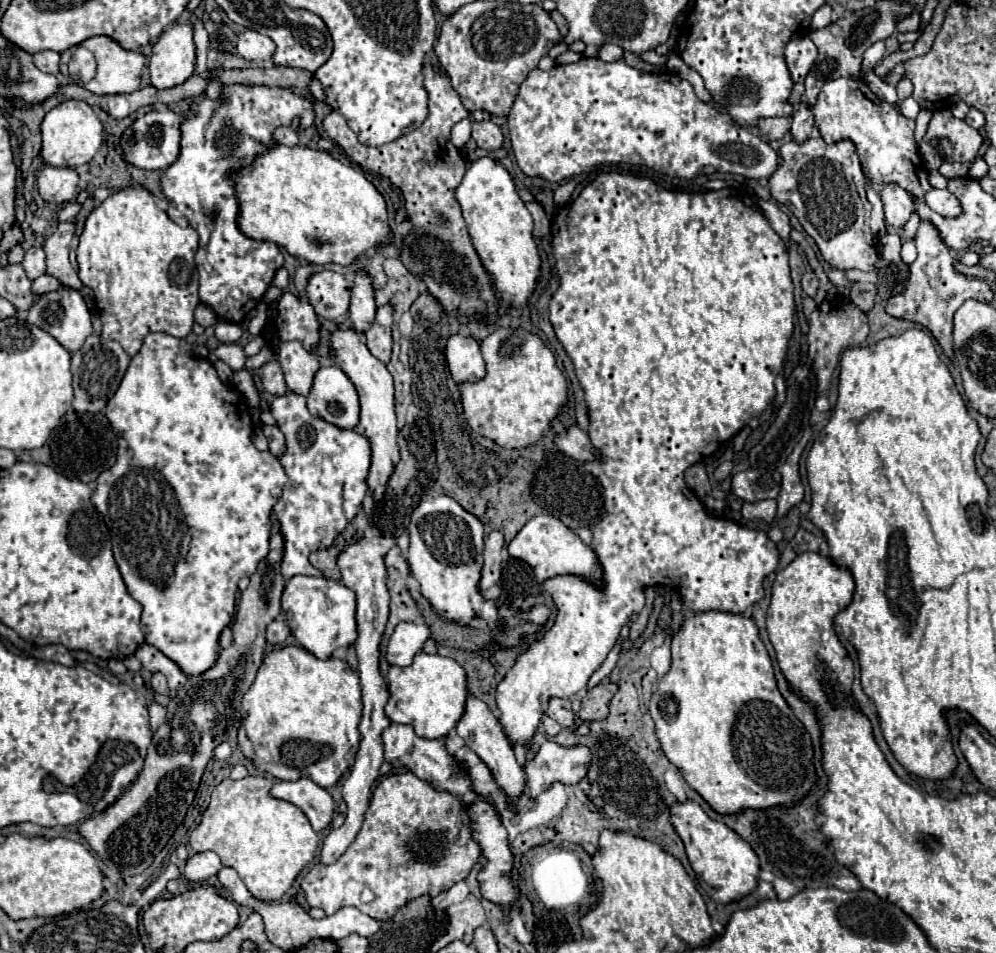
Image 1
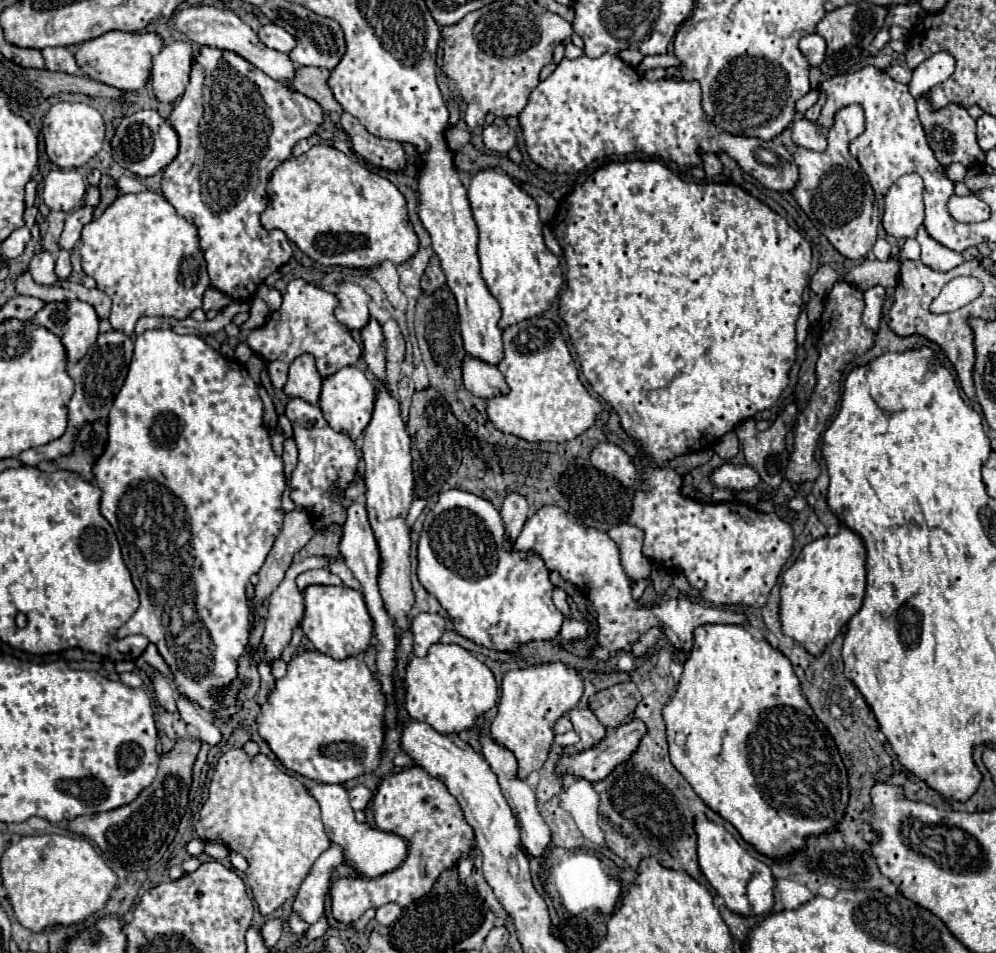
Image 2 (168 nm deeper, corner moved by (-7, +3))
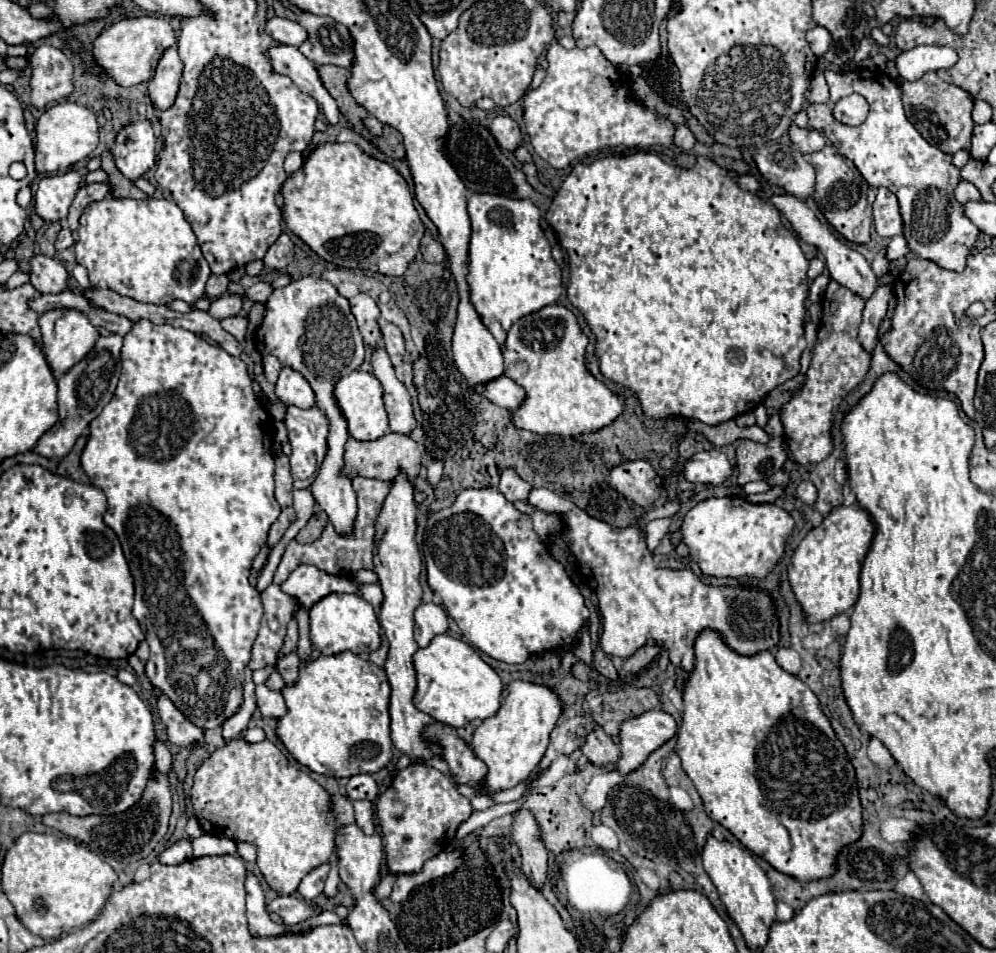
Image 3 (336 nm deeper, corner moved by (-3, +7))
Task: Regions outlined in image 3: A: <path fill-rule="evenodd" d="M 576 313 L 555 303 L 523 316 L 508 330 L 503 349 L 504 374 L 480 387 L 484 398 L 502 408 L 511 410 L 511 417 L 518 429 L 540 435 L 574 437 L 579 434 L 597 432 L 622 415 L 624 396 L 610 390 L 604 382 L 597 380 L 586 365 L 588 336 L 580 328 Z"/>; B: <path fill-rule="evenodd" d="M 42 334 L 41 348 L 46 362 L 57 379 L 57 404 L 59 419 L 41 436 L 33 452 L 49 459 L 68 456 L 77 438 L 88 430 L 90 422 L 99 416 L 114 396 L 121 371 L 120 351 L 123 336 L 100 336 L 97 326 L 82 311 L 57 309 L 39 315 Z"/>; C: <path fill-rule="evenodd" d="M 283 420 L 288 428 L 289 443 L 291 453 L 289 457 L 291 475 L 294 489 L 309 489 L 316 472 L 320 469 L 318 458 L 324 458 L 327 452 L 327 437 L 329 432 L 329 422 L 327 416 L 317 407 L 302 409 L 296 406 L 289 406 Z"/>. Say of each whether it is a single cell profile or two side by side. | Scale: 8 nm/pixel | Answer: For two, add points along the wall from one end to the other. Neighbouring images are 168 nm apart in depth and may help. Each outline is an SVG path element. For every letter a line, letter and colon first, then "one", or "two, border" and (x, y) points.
A: two, border (502, 375), (513, 379), (525, 391), (525, 397), (521, 404), (512, 411)
B: two, border (101, 336), (80, 361), (75, 363), (57, 379)
C: one

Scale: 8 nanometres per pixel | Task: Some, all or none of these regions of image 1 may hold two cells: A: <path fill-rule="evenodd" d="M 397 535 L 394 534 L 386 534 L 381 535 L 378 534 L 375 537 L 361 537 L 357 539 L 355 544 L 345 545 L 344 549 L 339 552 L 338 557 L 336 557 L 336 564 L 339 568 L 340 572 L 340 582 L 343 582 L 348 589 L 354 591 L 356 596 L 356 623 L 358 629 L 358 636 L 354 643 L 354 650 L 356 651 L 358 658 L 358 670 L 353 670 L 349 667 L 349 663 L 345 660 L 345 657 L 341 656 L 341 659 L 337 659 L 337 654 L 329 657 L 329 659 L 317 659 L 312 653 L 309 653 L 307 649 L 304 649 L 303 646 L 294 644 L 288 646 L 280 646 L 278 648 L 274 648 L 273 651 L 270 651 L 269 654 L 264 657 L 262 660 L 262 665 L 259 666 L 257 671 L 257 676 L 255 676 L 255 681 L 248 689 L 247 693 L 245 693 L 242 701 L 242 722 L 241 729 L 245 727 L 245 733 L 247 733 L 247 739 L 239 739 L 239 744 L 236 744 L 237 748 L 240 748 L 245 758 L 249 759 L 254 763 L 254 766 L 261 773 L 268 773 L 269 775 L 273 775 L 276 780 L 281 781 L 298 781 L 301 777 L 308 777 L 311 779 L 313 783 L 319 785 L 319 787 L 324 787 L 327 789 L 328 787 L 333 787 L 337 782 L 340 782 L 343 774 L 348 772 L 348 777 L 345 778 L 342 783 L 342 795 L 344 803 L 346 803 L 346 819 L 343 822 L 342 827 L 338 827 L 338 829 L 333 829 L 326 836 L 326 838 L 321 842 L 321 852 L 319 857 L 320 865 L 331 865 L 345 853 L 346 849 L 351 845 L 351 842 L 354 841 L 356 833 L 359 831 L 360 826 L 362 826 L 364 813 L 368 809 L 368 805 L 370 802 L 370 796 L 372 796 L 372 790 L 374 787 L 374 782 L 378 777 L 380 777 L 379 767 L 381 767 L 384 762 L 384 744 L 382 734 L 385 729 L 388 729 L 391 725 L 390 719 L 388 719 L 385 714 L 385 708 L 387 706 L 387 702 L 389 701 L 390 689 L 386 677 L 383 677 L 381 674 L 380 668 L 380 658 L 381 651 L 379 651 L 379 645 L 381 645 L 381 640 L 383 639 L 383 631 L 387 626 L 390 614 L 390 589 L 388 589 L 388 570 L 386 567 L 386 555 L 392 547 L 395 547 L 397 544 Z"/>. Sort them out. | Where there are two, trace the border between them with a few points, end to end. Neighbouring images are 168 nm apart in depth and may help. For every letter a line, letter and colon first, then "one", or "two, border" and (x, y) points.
A: two, border (358, 670), (362, 705), (358, 730), (361, 738), (353, 763), (348, 771)

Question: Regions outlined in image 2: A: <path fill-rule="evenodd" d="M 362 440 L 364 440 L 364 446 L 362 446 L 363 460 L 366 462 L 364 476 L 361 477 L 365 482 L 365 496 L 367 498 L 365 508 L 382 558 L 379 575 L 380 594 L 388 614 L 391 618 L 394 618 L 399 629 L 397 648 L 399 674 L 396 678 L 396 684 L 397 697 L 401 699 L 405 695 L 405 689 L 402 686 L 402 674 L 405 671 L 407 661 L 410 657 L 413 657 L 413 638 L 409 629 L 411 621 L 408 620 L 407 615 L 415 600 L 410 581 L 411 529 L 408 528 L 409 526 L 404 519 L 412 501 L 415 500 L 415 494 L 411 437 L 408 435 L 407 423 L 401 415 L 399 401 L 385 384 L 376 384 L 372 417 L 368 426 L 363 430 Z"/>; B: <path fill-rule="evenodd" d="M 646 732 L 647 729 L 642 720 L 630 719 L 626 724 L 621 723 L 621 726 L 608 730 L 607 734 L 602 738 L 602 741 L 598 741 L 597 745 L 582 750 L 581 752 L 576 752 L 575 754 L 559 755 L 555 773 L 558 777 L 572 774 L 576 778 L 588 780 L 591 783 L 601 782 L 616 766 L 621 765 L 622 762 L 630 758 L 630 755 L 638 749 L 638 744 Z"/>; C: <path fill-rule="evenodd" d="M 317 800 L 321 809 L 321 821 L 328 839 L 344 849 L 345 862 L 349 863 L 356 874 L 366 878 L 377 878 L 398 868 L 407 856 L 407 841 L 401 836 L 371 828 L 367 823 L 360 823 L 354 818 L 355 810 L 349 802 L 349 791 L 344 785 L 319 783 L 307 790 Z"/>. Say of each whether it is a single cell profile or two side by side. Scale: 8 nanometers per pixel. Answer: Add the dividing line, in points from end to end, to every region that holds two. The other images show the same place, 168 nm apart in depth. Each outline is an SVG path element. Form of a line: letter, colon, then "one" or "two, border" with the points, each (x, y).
A: one
B: one
C: one

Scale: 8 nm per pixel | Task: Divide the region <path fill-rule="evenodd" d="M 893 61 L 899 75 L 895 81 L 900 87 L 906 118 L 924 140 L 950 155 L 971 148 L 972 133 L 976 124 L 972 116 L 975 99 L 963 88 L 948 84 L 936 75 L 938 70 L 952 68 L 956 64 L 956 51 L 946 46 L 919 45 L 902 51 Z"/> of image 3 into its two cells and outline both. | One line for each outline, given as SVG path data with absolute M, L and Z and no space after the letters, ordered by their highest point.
M919 45L902 51L893 61L898 78L913 82L922 78L926 72L952 68L958 61L958 56L955 50L946 46Z
M933 71L926 72L922 78L913 82L899 78L895 81L900 87L907 120L920 132L926 142L950 155L971 148L972 133L976 124L972 116L975 106L973 96L959 86L942 81Z

